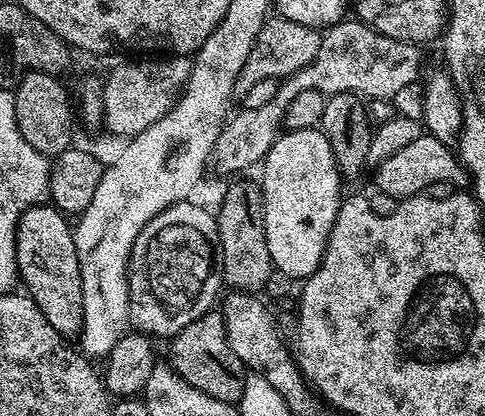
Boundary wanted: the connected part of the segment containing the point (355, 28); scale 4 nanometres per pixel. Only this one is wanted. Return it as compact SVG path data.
M342 19L321 33L319 51L315 59L311 64L304 65L299 71L284 78L278 84L275 99L271 99L271 103L263 103L263 107L258 109L242 108L241 113L234 112L226 120L215 150L216 160L221 160L223 168L237 173L240 169L251 168L256 161L257 164L264 162L273 142L282 132L287 106L291 99L295 99L295 95L299 95L299 91L319 89L326 95L355 93L365 99L391 99L395 91L420 78L421 53L414 42L391 39L360 19L349 20Z

